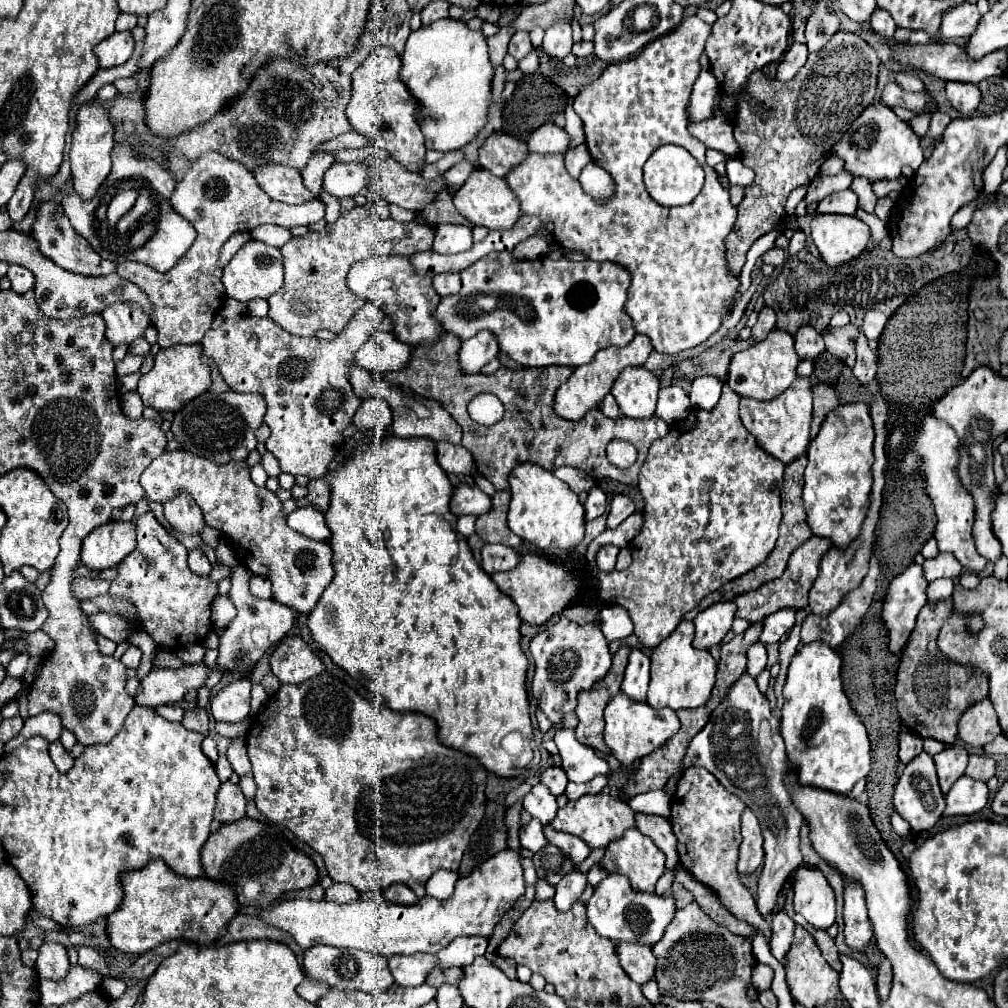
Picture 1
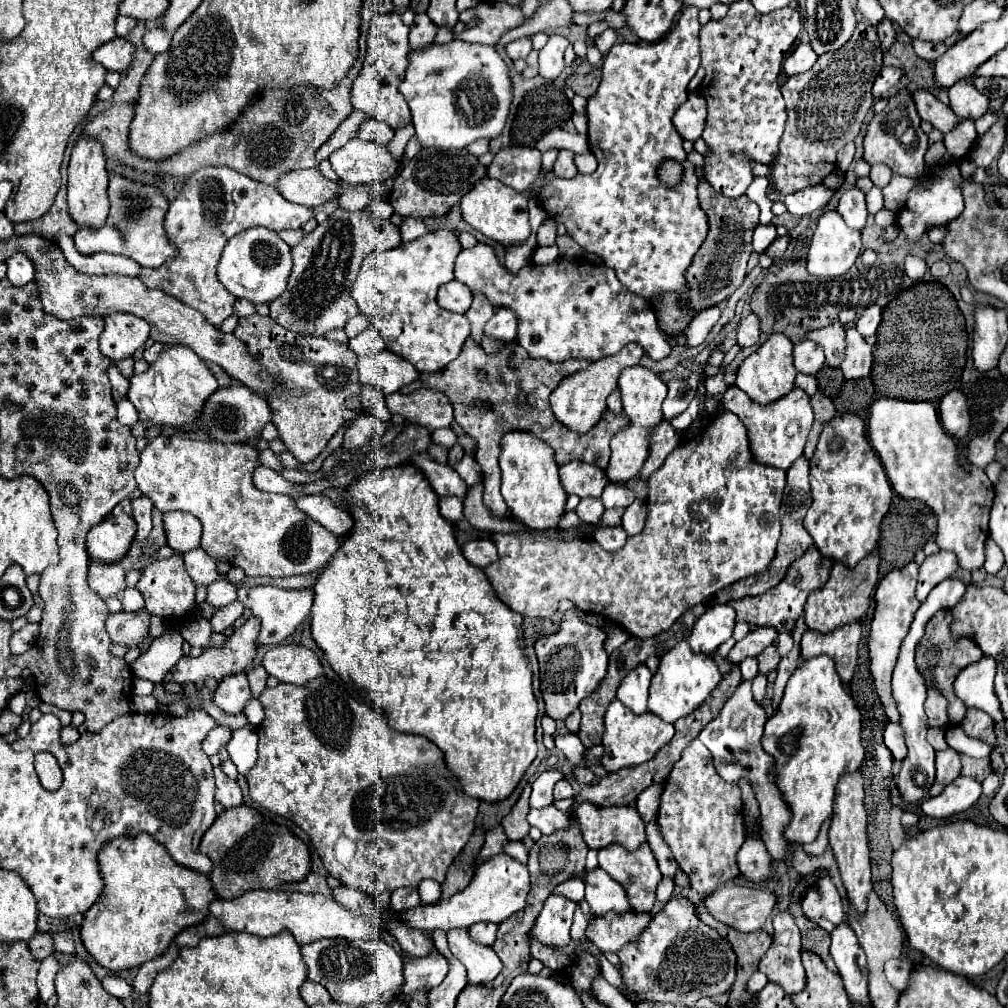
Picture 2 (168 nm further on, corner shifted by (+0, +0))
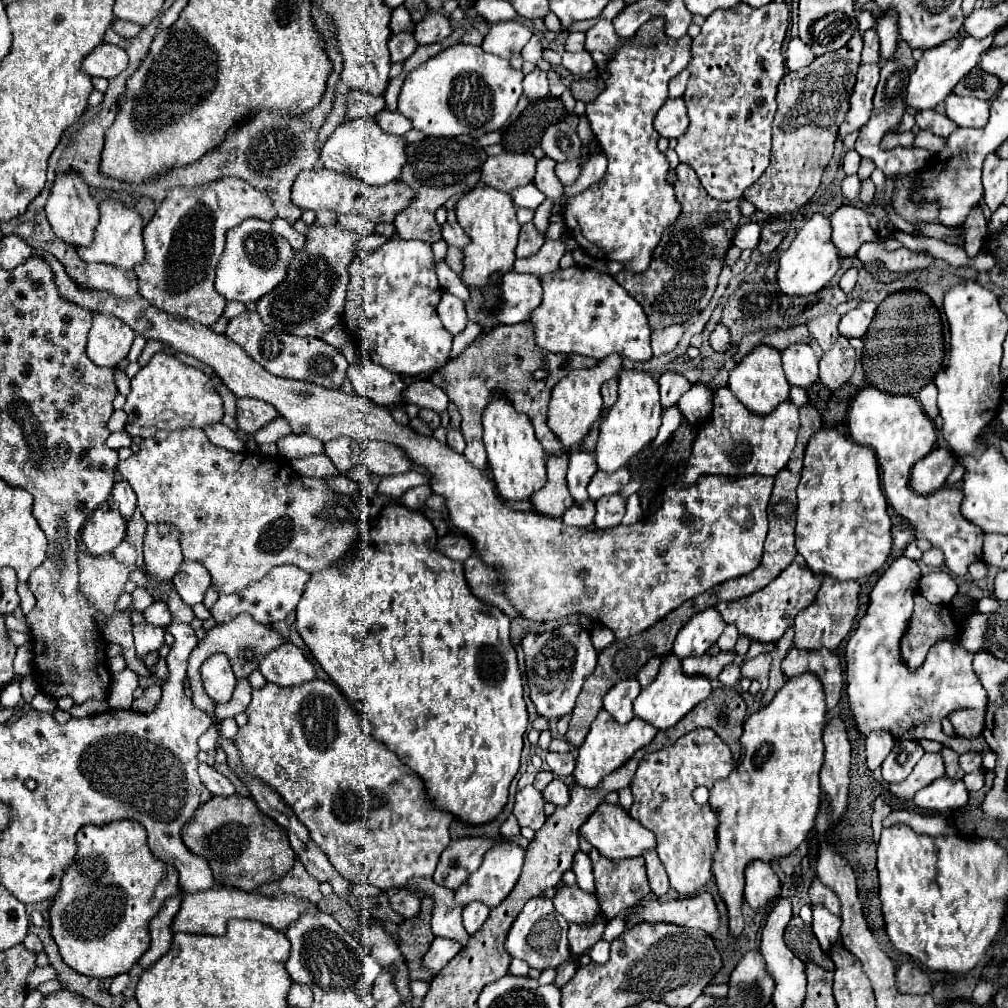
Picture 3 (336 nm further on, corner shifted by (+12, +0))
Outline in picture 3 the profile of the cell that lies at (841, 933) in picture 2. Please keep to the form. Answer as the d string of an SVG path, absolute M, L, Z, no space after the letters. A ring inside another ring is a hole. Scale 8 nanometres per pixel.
M812 904L812 930L826 952L832 944L840 940L840 916L830 914L820 904Z

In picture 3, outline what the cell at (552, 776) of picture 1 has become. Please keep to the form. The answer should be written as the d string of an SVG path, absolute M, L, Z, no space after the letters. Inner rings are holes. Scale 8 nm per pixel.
M554 778L542 794L544 794L544 800L552 802L554 806L564 806L570 800L570 788L560 778Z

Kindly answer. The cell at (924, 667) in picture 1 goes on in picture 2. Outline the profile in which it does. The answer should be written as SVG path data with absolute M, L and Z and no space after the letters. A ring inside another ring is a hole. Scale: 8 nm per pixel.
M940 610L936 612L928 626L926 626L926 634L922 636L922 640L918 642L918 648L916 648L916 666L918 666L918 672L924 676L926 680L926 686L934 686L946 700L948 700L948 724L950 726L956 726L962 722L964 714L966 714L966 706L964 702L954 694L954 688L952 688L952 682L956 678L956 674L966 668L968 664L974 664L978 662L984 654L982 650L970 640L970 638L962 638L962 640L954 640L950 636L950 626L952 622L952 616L950 616L950 610Z

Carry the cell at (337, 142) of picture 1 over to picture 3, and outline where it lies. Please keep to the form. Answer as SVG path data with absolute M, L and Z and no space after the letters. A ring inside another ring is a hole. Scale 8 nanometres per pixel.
M384 109L376 116L376 122L378 122L380 128L382 128L384 132L388 132L388 134L398 134L398 136L402 136L402 134L406 134L408 130L412 130L410 120L406 120L406 116L398 114L398 111L390 112Z

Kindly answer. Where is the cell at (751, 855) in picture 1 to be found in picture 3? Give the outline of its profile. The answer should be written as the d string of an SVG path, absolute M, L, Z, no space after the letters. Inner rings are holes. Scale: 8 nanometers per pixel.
M752 862L746 868L746 890L744 898L752 910L772 906L782 894L782 882L766 862Z

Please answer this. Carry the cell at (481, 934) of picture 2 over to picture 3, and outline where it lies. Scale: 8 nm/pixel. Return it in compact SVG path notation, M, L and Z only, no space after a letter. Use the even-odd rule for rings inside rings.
M478 900L466 904L466 908L464 908L464 928L470 936L480 930L480 926L488 918L488 912L490 912L490 908L486 908L486 904L482 904Z

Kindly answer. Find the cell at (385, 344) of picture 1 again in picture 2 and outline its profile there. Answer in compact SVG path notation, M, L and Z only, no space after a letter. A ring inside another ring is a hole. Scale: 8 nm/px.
M386 348L374 354L358 356L358 372L362 384L376 386L384 394L398 392L404 384L418 378L416 368L408 360Z

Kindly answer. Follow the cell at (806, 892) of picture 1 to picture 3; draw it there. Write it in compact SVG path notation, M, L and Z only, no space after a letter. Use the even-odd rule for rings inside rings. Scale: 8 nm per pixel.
M818 878L810 886L810 902L812 904L824 904L830 912L840 916L840 900L838 900L838 896L830 888L826 888Z

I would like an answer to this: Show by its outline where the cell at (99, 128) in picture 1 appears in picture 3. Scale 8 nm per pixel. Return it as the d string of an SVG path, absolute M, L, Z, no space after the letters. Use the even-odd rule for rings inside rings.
M66 172L56 178L52 194L46 204L46 218L52 232L66 244L72 246L90 246L94 242L94 230L98 226L98 204L90 196L90 188L76 172Z

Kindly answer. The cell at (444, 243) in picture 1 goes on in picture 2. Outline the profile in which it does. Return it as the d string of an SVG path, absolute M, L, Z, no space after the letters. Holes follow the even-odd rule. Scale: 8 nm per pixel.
M442 228L428 232L410 244L394 250L374 252L364 258L352 286L352 298L360 312L368 314L390 352L406 358L418 372L438 372L452 362L464 340L470 336L470 324L464 314L452 314L436 304L440 284L454 280L454 260L462 250L458 234Z

